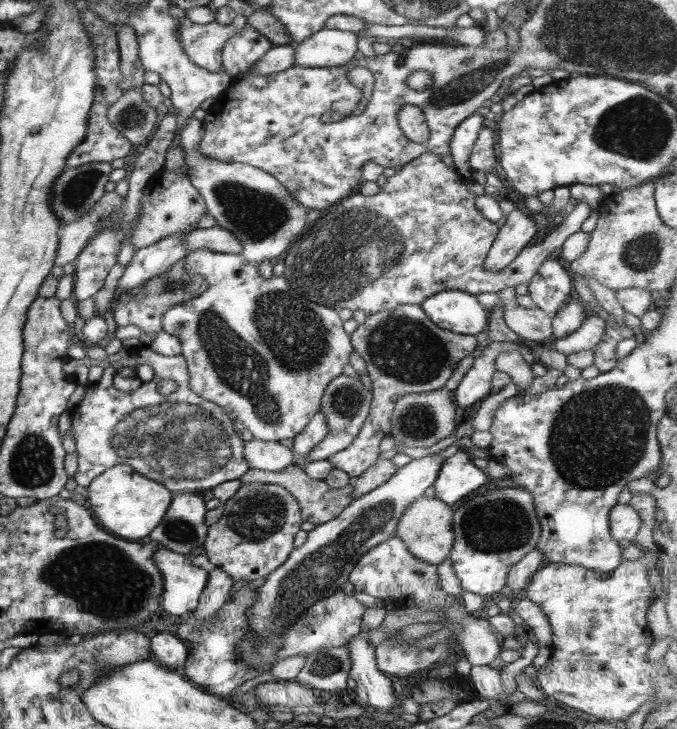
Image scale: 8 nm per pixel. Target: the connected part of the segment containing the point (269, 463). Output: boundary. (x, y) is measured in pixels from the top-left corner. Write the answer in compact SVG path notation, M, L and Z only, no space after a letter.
M253 439L244 443L244 458L252 468L277 473L294 463L288 447L279 442Z

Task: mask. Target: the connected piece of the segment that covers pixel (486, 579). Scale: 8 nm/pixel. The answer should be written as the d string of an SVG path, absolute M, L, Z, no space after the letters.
M520 487L494 488L479 495L471 495L454 511L452 528L455 539L449 560L463 590L480 596L498 596L506 591L506 578L510 567L514 566L528 551L536 548L541 535L541 524L536 514L534 498L530 491Z

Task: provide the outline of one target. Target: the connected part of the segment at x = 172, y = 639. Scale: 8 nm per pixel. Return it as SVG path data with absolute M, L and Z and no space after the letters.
M162 631L151 638L151 653L160 665L179 670L185 665L189 647L178 636Z

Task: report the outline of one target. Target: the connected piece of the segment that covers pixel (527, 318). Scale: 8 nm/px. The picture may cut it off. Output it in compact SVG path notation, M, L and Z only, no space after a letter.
M506 288L498 293L499 302L503 307L505 324L518 334L524 343L552 342L552 326L550 317L544 310L534 308L528 310L519 306L514 288Z

